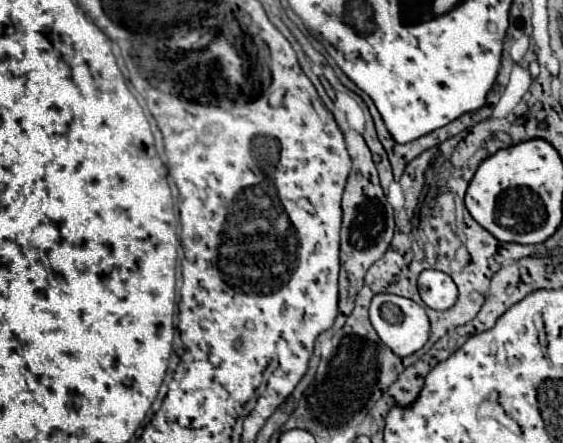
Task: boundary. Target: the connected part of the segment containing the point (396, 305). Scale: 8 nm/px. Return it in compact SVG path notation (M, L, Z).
M389 293L375 295L373 301L371 301L371 307L369 307L369 317L371 317L373 329L377 331L377 335L381 337L381 341L397 357L409 357L409 355L413 355L429 339L429 319L427 319L425 309L421 305L417 305L415 301L407 299L407 297L389 295Z

